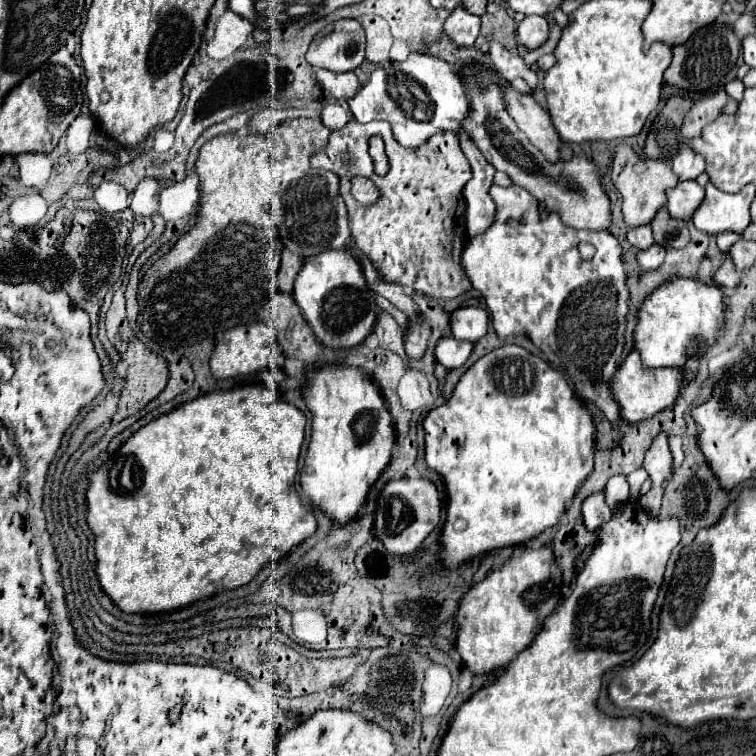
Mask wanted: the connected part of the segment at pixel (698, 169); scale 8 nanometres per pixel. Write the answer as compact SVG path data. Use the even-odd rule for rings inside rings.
M683 144L679 154L673 158L671 168L679 180L697 180L697 176L705 172L705 160L697 156L687 144Z

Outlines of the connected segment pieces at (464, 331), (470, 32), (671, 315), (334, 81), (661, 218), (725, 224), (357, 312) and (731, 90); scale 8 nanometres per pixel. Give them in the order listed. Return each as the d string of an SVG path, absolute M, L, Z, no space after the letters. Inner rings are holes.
M459 308L451 314L451 332L453 338L461 340L461 342L479 342L485 334L487 334L487 324L489 324L489 316L483 308Z
M463 6L451 12L445 22L445 34L451 38L451 42L463 48L469 48L475 44L479 30L481 30L481 18L475 14L469 14Z
M671 278L645 298L635 328L635 348L647 368L683 368L689 360L701 358L717 342L725 316L723 288L703 284L697 278Z
M315 70L317 80L323 86L323 92L333 96L333 98L351 98L359 90L359 80L353 72L343 72L343 74L333 74L327 70Z
M661 208L651 222L653 238L659 246L665 248L685 248L689 244L689 230L683 220L675 220L669 216L667 208Z
M707 184L705 192L705 200L693 216L697 230L711 236L717 236L721 232L741 234L751 224L749 204L755 196L755 188L751 184L737 194L725 194L713 184Z
M327 250L311 256L297 274L293 298L317 340L333 348L351 348L361 344L377 320L377 304L367 288L363 270L349 250Z
M733 80L733 82L729 82L724 87L727 90L727 94L731 96L731 98L735 98L735 100L742 100L744 95L745 86L743 86L743 82L741 80Z

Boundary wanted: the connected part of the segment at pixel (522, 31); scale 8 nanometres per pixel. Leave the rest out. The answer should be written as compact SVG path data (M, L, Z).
M525 16L525 20L517 28L517 38L521 46L525 46L527 50L535 50L547 42L549 22L541 16Z

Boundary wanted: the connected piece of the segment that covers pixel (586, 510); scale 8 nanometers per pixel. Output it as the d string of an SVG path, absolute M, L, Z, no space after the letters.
M595 492L591 494L585 502L583 502L583 522L585 522L585 528L589 528L589 532L597 530L603 522L609 522L611 520L611 510L609 506L605 504L605 496L603 492Z

